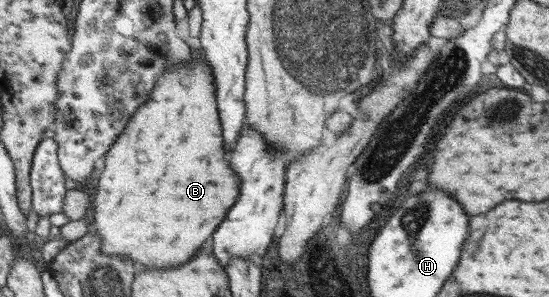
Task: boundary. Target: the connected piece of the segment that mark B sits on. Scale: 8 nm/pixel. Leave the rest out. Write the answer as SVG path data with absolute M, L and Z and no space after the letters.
M191 59L178 63L175 67L168 69L165 74L157 78L155 87L150 91L147 101L133 112L129 123L125 124L124 130L115 138L111 147L105 154L103 159L103 171L97 177L97 187L93 193L93 199L90 204L93 205L93 227L95 233L100 239L100 251L105 255L123 255L123 257L131 259L135 266L146 267L147 269L169 269L170 267L179 267L187 263L198 251L201 245L211 237L212 231L221 223L225 217L227 210L233 205L236 200L239 188L238 177L234 171L227 165L225 161L225 151L223 151L224 143L220 121L218 118L216 101L215 101L215 85L213 84L213 74L210 72L210 67L204 63L204 59Z

